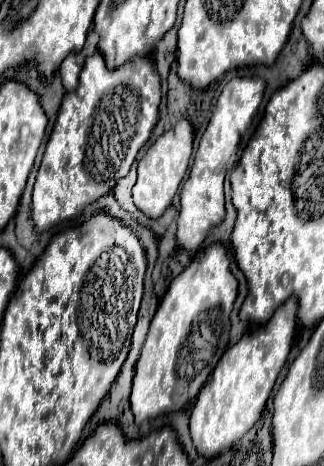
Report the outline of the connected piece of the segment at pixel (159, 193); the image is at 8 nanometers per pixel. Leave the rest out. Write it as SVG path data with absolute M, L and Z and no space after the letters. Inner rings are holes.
M181 119L173 129L165 131L139 159L137 167L137 183L133 187L133 201L139 211L147 217L161 217L163 211L171 205L189 165L189 157L193 151L193 127L189 119Z

